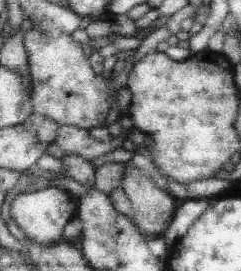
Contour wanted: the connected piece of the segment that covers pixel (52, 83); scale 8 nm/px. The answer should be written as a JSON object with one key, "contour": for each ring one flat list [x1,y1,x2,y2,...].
{"contour":[[38,27,26,30,23,46,27,50,33,112,59,126,88,129,102,127,109,113,109,93,104,74,95,73,89,55,71,34,51,36]]}

